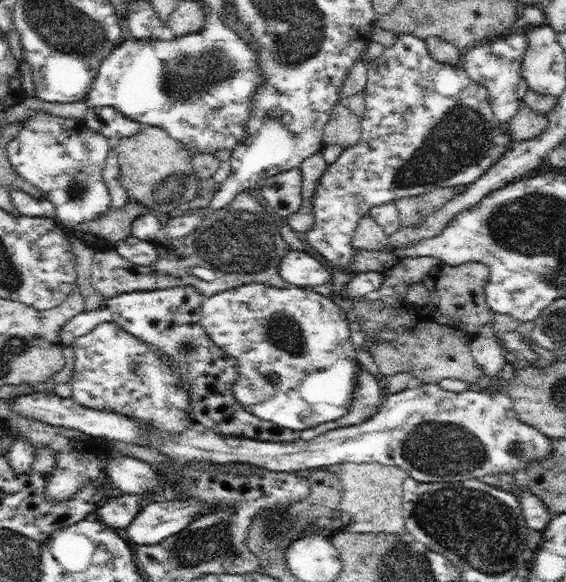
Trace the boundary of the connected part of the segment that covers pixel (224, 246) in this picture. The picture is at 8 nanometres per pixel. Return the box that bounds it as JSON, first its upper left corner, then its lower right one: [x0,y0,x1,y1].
[91,192,289,299]

